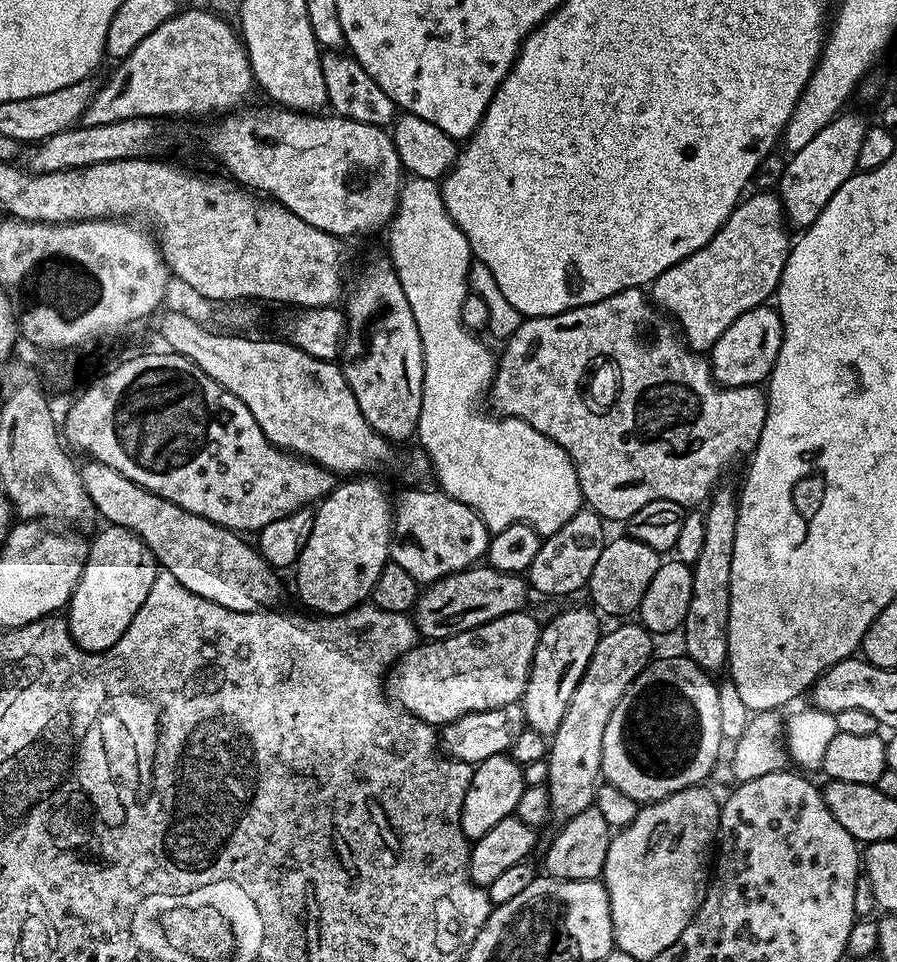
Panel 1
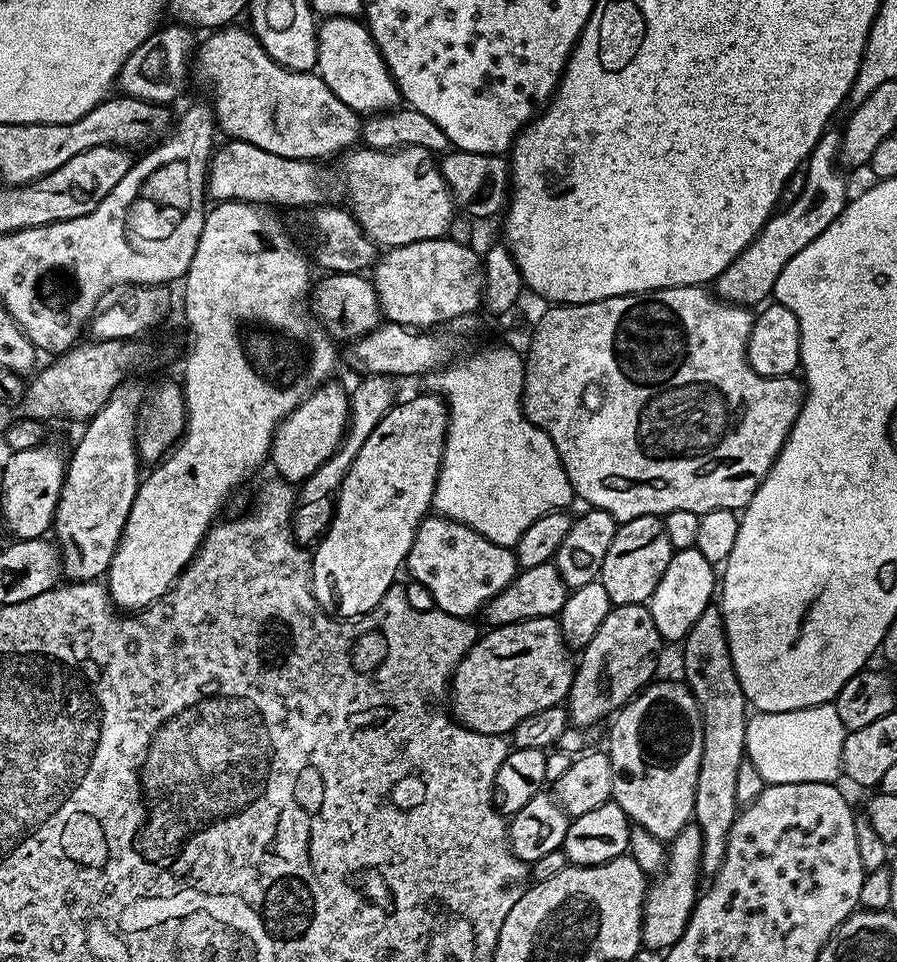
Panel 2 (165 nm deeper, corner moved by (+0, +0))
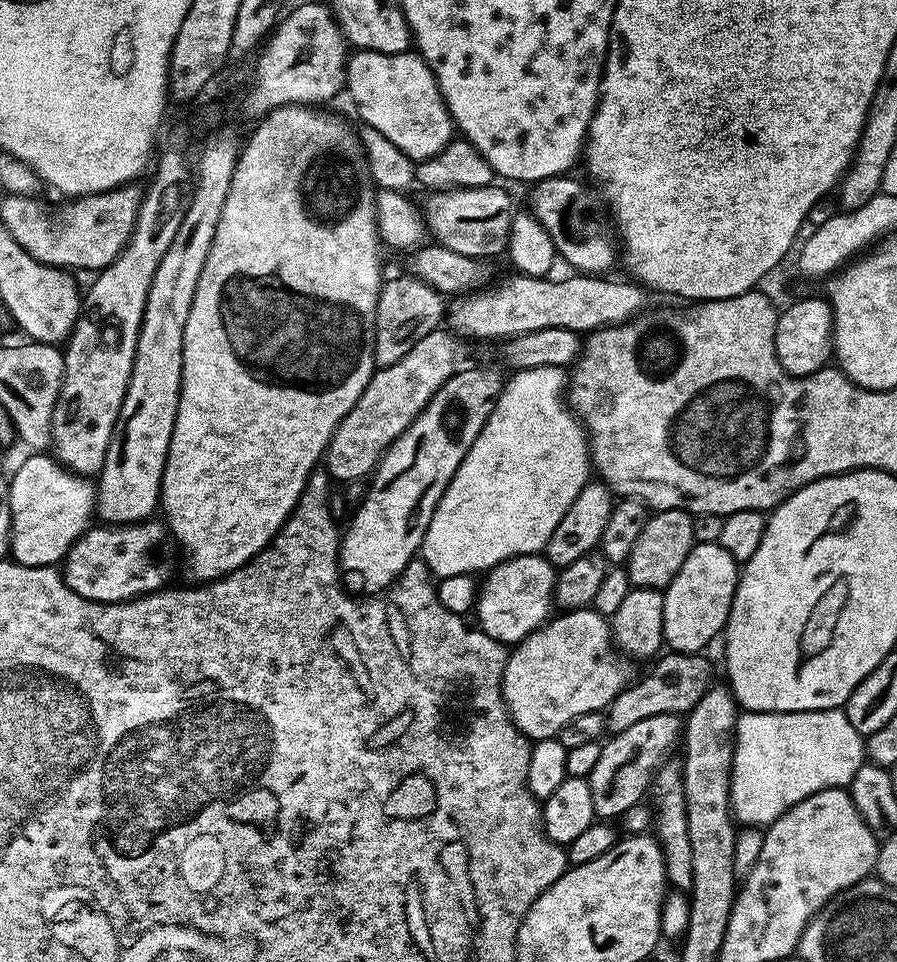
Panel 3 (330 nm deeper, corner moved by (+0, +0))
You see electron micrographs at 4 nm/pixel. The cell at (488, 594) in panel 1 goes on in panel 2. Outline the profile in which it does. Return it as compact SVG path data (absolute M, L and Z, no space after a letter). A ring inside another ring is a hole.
M538 568L523 569L507 588L503 588L493 600L488 601L486 613L488 612L489 625L512 624L516 620L530 620L533 616L556 616L558 613L560 633L564 635L565 641L572 646L586 645L590 642L590 638L594 638L610 607L604 585L593 582L569 591L568 601L565 604L564 592L566 593L566 585L561 580L559 572ZM563 604L564 609L559 612Z

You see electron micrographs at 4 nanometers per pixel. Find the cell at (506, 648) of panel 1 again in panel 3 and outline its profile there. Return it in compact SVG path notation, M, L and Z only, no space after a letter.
M589 606L574 608L563 614L565 616L553 615L548 623L515 645L508 653L508 665L504 668L504 705L517 730L533 742L559 737L561 730L574 718L607 709L634 676L628 669L629 661L621 655L613 641L611 627L603 611Z

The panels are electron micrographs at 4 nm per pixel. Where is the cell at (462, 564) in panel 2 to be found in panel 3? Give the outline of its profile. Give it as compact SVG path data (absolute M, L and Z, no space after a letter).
M547 555L515 556L509 560L503 560L501 564L488 569L483 580L476 594L474 615L476 614L480 619L477 620L479 628L502 645L515 646L522 643L534 630L548 623L553 615L552 600L554 604L554 597L558 592L558 569L555 564L551 564Z

